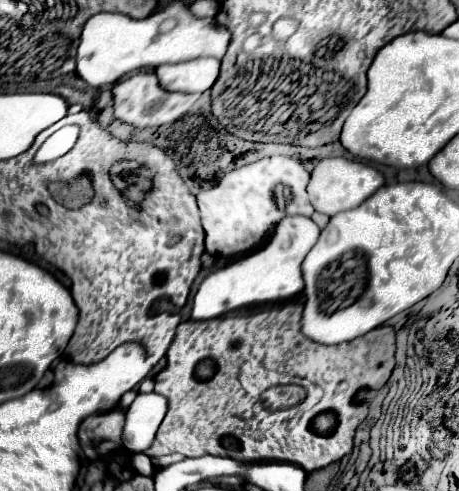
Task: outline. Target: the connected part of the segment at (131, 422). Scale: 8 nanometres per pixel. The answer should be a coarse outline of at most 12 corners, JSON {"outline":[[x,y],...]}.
{"outline":[[137,393],[127,409],[123,443],[129,453],[151,447],[167,399]]}

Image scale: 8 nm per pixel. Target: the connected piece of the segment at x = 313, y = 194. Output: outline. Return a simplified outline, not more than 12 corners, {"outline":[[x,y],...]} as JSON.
{"outline":[[327,157],[307,185],[315,211],[361,205],[383,173],[345,157]]}

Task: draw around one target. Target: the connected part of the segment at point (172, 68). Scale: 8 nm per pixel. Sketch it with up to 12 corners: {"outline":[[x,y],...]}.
{"outline":[[215,57],[159,65],[167,91],[203,93],[219,75]]}

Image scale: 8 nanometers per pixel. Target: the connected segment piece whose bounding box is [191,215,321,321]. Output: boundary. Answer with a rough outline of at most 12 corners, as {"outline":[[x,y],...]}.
{"outline":[[283,217],[259,251],[211,271],[193,319],[291,299],[321,229]]}

